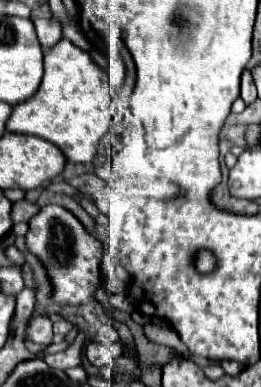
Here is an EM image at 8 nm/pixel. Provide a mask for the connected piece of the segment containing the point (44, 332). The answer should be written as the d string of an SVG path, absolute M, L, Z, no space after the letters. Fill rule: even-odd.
M34 316L26 326L26 338L34 344L52 344L52 320L46 316Z

